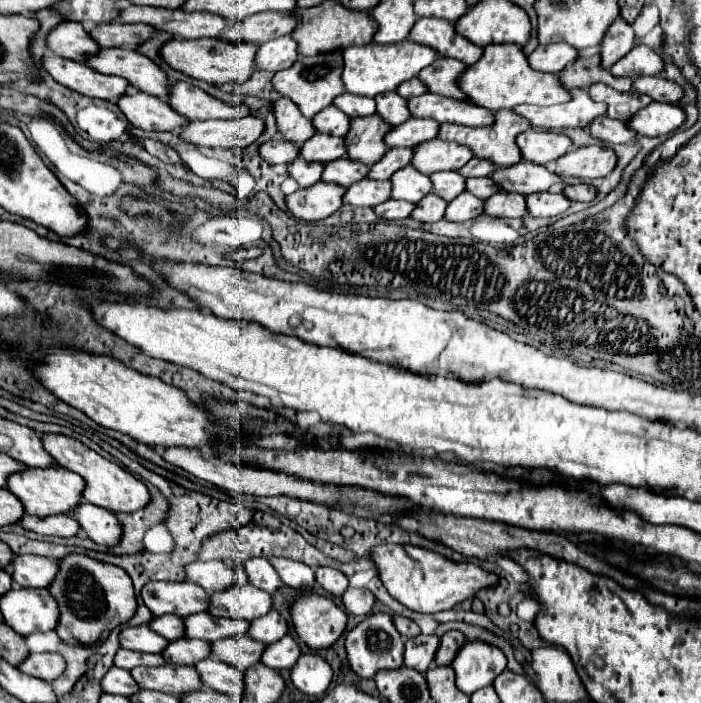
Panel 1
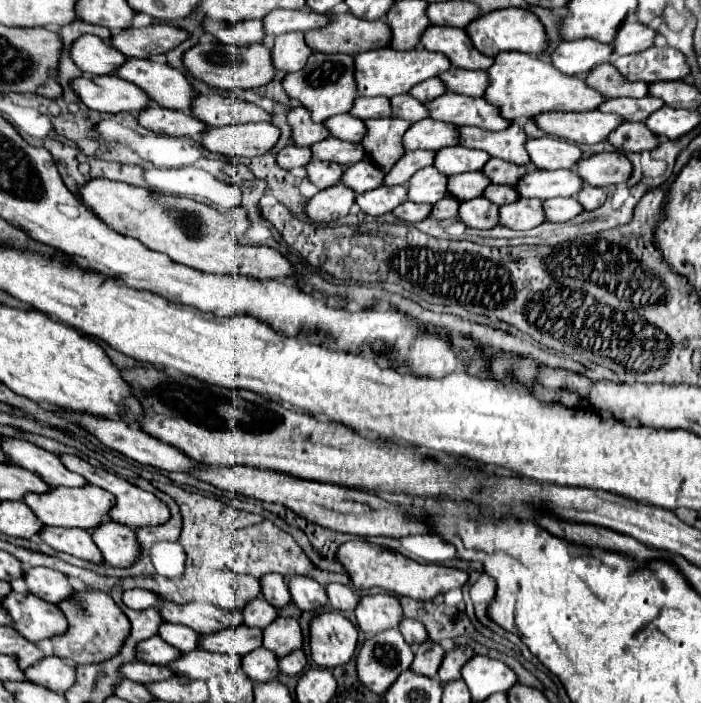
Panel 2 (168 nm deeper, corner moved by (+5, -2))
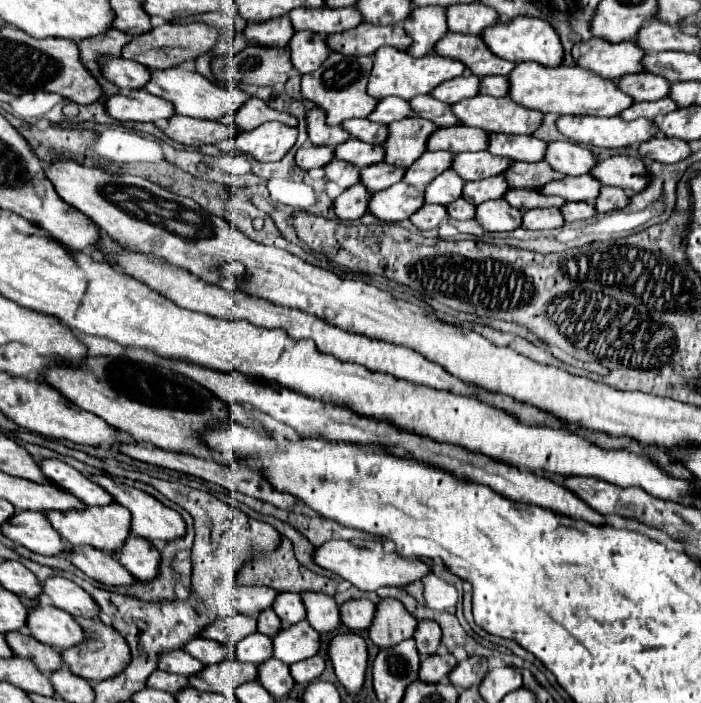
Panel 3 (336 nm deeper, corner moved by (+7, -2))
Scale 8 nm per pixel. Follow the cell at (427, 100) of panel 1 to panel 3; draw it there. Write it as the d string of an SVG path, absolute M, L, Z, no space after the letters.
M476 96L476 100L462 100L452 108L456 116L460 116L462 124L482 128L486 132L534 134L544 120L542 112L524 108L508 96Z

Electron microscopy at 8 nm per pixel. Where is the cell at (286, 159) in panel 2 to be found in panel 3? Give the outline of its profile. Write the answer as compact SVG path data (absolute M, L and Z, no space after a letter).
M302 146L296 154L296 164L304 170L324 168L332 160L334 160L334 148L332 146Z

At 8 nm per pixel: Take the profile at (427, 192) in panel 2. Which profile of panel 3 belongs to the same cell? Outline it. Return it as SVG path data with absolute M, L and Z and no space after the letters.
M454 170L442 172L432 184L426 188L426 202L428 204L450 204L462 198L462 188L466 180L462 180Z

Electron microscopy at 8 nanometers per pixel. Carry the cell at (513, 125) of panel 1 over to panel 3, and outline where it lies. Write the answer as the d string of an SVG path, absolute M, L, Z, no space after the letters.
M492 134L488 152L496 156L506 156L518 162L540 162L544 160L548 144L536 136L508 136Z

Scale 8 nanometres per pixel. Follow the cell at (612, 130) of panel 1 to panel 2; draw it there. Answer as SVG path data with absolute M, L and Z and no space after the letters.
M624 122L610 132L608 142L620 152L644 152L652 150L658 144L658 138L644 124Z

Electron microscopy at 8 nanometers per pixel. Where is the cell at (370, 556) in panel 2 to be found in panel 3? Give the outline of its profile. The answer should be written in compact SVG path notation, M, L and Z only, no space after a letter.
M330 540L322 544L320 548L314 550L314 562L320 568L326 568L342 576L344 580L352 582L358 590L368 590L368 592L382 586L404 586L414 580L422 580L430 572L430 566L426 566L418 558L402 558L396 556L394 552L386 552L380 544L360 546L358 542L350 542L350 540Z

